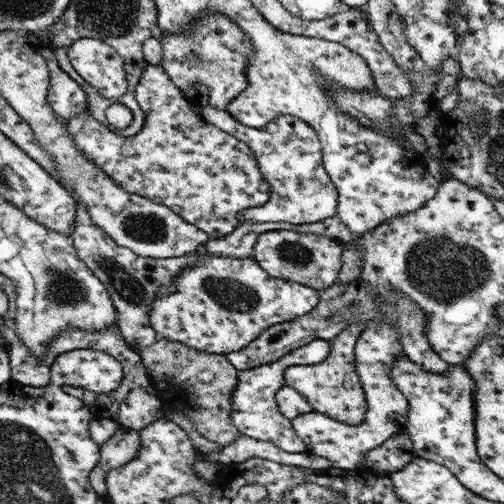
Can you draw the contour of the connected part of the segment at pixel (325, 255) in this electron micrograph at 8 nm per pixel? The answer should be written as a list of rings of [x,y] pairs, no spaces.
[[[290,230],[268,231],[258,235],[252,258],[272,277],[296,281],[318,291],[335,286],[337,274],[342,266],[342,243],[315,232],[294,232]]]

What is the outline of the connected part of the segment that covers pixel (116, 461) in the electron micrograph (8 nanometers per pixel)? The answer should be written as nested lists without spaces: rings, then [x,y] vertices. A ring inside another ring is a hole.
[[[118,428],[103,445],[99,445],[100,458],[90,471],[88,480],[98,495],[106,495],[105,472],[132,460],[141,447],[139,431]]]

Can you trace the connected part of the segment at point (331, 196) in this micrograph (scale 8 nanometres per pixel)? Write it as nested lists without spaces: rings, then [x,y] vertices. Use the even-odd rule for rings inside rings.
[[[206,106],[198,110],[204,121],[239,137],[240,141],[252,149],[252,153],[257,154],[260,172],[271,185],[271,198],[266,203],[238,212],[240,225],[278,222],[300,226],[337,216],[339,192],[323,164],[323,146],[319,141],[319,133],[310,125],[296,116],[278,116],[268,126],[250,128],[218,108]]]

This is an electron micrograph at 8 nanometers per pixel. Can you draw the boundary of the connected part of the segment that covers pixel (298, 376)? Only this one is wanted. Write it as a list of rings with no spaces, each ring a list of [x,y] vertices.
[[[351,322],[330,341],[331,352],[327,360],[314,365],[296,365],[286,370],[286,386],[295,388],[316,412],[346,424],[359,425],[367,411],[367,400],[355,364],[355,344],[365,325]]]

